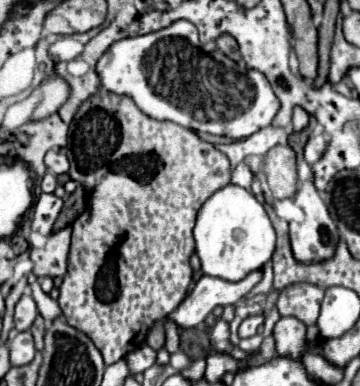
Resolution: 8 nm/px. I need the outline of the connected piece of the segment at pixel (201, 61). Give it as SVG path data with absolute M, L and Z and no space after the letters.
M176 20L168 28L114 42L98 60L96 72L102 80L104 90L130 96L136 102L136 106L150 118L170 120L196 132L226 136L230 140L248 138L254 132L270 126L272 118L280 108L280 102L276 100L276 94L272 92L264 74L256 70L240 72L238 64L224 56L220 50L206 54L202 48L198 48L196 26L188 20Z

